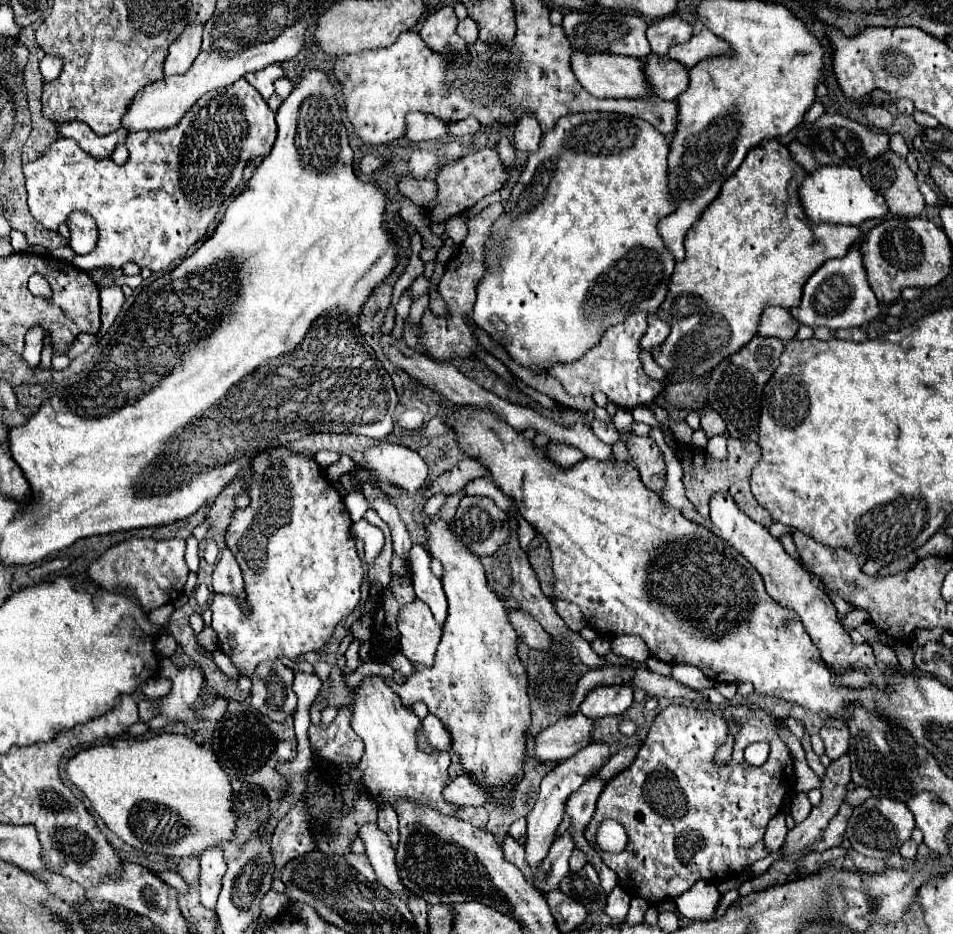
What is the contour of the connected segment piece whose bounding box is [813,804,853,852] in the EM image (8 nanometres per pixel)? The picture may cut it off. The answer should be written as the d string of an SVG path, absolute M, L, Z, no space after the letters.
M849 804L841 806L841 810L833 818L833 822L829 822L829 826L825 828L825 834L821 836L817 846L813 846L815 852L823 852L823 850L829 850L829 848L841 844L843 832L845 832L845 824L847 824L847 818L851 816L851 812L853 812L853 806L849 806Z

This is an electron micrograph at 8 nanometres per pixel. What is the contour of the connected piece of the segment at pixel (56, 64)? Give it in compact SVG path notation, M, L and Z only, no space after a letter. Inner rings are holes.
M45 55L43 58L43 80L53 82L61 72L63 62L54 56Z

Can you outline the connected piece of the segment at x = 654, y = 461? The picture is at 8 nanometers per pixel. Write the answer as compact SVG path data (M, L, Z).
M629 436L627 446L641 474L641 482L649 490L661 492L665 485L666 466L659 446L649 436Z

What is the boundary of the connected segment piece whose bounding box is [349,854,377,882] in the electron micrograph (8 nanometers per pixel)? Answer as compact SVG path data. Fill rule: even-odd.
M353 854L353 856L349 858L349 864L351 864L355 870L359 870L369 882L377 882L375 872L373 872L373 868L371 868L371 864L369 864L369 860L367 860L365 854Z

